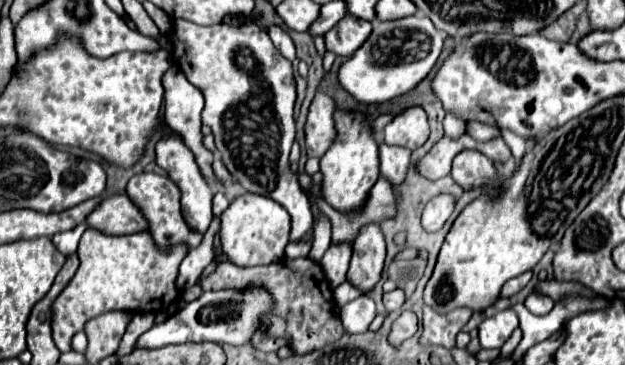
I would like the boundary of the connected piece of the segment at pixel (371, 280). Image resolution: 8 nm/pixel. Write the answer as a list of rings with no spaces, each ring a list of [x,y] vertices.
[[[374,223],[364,225],[354,239],[352,251],[354,253],[352,253],[346,279],[366,295],[382,279],[386,245],[384,245],[380,227]]]

